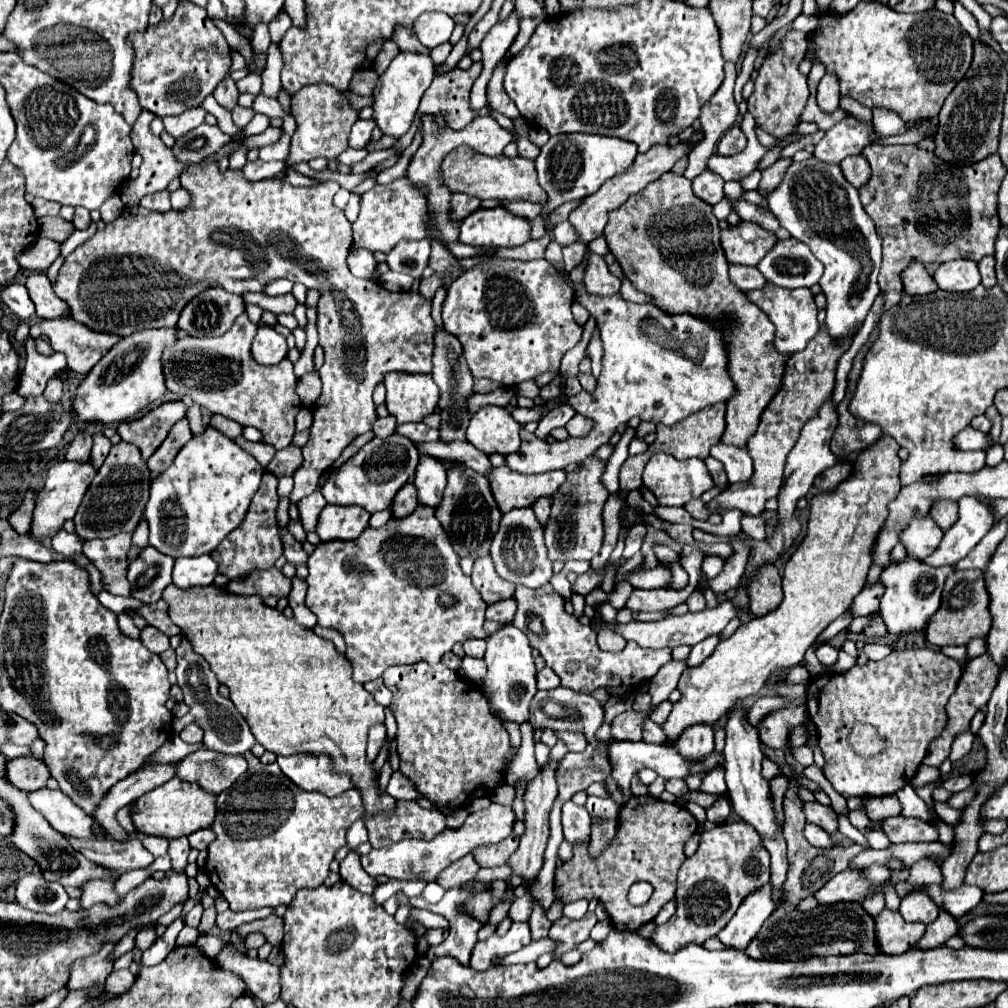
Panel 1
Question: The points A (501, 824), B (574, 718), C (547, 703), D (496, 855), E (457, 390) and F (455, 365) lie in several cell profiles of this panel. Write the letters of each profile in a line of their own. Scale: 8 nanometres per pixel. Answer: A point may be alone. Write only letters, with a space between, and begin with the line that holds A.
A
B C
D
E F

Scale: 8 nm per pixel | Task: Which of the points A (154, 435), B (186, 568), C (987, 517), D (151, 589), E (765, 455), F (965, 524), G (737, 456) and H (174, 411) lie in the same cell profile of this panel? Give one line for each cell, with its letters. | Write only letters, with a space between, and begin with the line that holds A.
A H
B
C F
D
E
G

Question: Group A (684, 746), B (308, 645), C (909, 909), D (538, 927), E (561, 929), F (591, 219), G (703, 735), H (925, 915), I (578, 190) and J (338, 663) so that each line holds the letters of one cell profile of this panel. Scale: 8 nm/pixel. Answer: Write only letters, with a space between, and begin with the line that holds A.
A G
B J
C H
D
E
F
I

